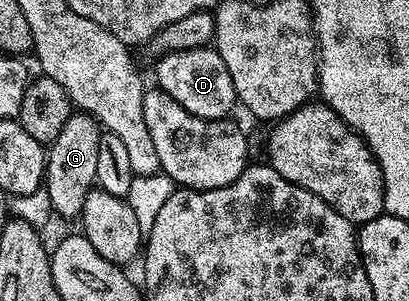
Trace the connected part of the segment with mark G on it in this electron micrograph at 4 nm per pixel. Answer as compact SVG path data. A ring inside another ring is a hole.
M73 114L62 131L46 148L46 171L42 188L50 196L50 206L57 217L76 216L83 213L86 198L96 183L98 174L98 142L101 127L93 116Z

